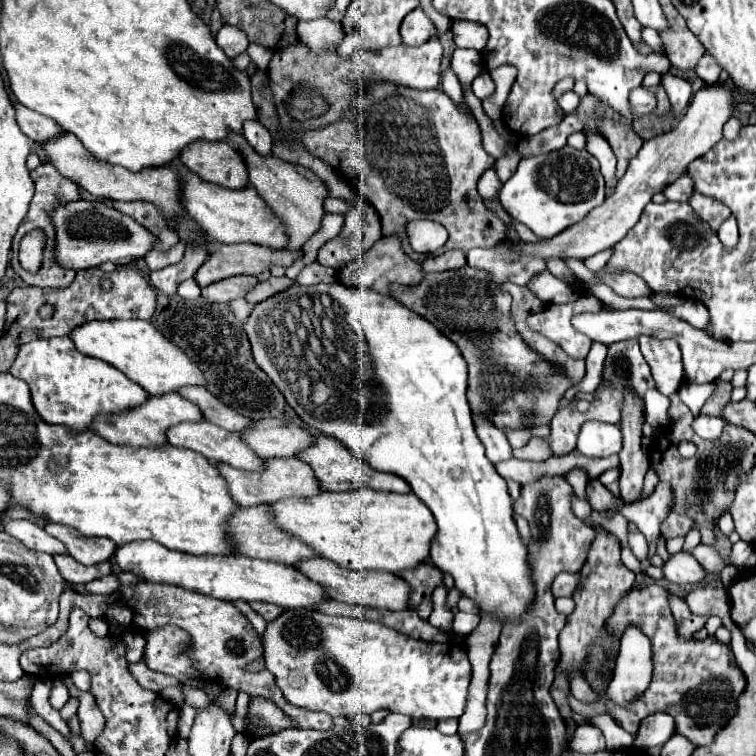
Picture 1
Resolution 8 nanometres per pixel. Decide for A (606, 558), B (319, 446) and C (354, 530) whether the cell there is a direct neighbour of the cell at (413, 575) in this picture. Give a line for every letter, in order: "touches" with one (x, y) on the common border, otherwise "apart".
A: apart
B: apart
C: touches (409, 567)

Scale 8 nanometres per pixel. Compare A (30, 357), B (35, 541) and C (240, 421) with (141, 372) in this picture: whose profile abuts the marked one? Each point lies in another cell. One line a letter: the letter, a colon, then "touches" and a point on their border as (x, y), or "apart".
A: touches (108, 363)
B: apart
C: touches (190, 384)

